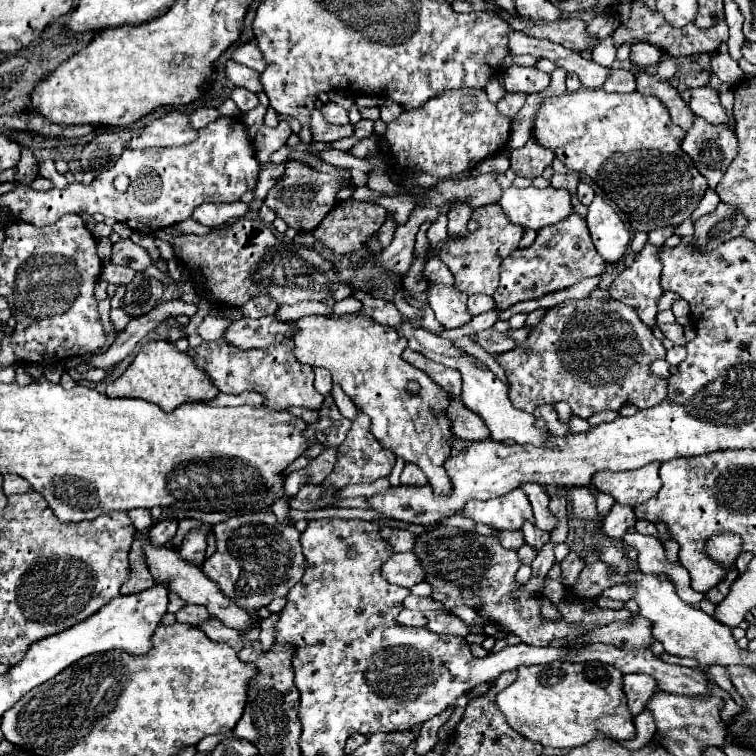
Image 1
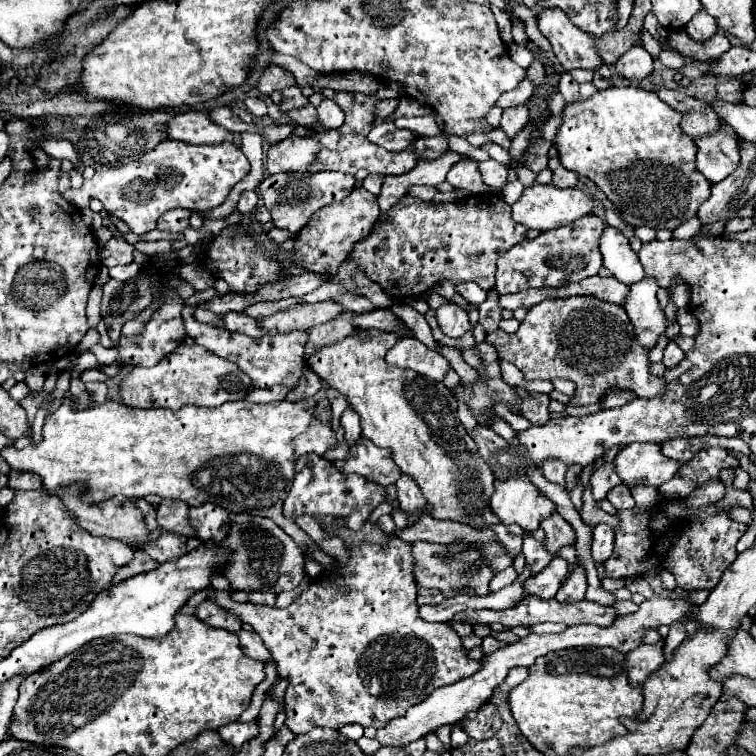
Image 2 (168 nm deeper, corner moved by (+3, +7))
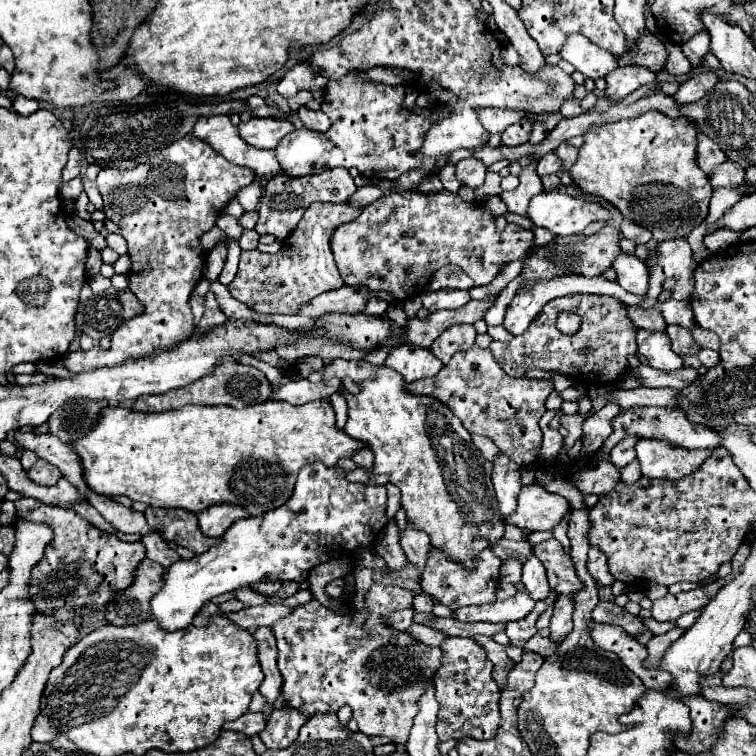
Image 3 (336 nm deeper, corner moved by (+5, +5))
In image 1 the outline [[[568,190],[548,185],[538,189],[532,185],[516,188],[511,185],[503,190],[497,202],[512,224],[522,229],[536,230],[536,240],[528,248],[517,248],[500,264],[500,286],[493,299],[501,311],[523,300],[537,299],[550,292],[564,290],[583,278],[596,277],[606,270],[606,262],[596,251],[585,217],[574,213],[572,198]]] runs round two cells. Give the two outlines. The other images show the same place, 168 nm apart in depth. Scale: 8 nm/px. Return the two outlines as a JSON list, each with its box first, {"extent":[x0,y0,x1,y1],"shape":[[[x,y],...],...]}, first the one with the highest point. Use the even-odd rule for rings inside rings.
[{"extent":[497,185,573,231],"shape":[[[511,185],[503,190],[497,202],[512,224],[522,229],[540,231],[569,218],[573,213],[572,198],[568,190],[557,189],[548,185],[538,189],[532,185],[516,188]]]},{"extent":[493,213,606,311],"shape":[[[573,213],[558,224],[541,228],[535,239],[528,248],[517,248],[500,264],[500,286],[493,299],[501,311],[523,300],[564,290],[583,278],[600,276],[606,270],[606,262],[595,249],[585,217]]]}]

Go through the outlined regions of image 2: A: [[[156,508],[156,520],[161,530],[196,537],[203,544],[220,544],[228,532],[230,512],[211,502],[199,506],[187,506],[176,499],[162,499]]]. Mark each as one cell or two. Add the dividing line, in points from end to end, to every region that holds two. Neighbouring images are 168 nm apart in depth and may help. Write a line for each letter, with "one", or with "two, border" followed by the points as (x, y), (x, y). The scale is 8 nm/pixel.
A: two, border (189, 506), (187, 519), (194, 536)

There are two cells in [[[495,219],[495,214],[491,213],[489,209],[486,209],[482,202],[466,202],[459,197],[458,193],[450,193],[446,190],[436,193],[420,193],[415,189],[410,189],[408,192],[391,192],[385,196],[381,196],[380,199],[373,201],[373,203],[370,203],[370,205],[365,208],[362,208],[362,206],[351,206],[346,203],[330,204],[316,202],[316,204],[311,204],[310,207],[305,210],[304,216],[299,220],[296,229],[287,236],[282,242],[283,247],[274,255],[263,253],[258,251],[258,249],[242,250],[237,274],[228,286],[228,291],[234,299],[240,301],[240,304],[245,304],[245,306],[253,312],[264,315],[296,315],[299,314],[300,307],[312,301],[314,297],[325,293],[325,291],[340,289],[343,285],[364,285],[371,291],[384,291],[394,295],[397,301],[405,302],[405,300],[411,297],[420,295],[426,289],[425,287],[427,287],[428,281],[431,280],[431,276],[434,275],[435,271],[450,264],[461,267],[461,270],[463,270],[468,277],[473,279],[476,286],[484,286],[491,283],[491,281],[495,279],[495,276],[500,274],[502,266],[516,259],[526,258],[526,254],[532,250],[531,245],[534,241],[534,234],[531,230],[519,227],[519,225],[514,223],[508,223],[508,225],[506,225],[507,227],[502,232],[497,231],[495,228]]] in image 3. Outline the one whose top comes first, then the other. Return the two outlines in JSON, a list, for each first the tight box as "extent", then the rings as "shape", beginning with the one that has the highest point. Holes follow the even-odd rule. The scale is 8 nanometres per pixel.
[{"extent":[330,189,534,302],"shape":[[[410,189],[408,192],[391,192],[385,196],[381,196],[380,199],[373,201],[373,203],[370,203],[370,205],[365,208],[362,208],[360,215],[353,219],[353,221],[339,225],[339,227],[333,231],[333,236],[330,238],[331,251],[333,251],[336,265],[345,285],[364,285],[371,291],[384,291],[394,295],[397,301],[405,302],[405,300],[411,297],[420,295],[426,289],[425,287],[427,287],[428,281],[431,280],[431,276],[434,275],[435,271],[445,265],[454,264],[461,267],[461,270],[463,270],[468,277],[473,279],[476,286],[484,286],[491,283],[491,281],[495,279],[495,276],[500,274],[502,266],[516,259],[526,258],[526,254],[532,250],[531,245],[534,241],[534,234],[531,230],[519,227],[519,225],[514,223],[508,223],[508,225],[506,225],[507,227],[502,232],[499,232],[495,228],[495,219],[495,214],[491,213],[489,209],[486,209],[482,202],[466,202],[459,197],[458,193],[450,193],[446,190],[436,193],[420,193],[415,189]]]},{"extent":[228,202,362,315],"shape":[[[316,202],[316,204],[311,204],[305,210],[304,216],[299,220],[296,229],[282,242],[283,247],[274,255],[263,253],[258,249],[242,250],[237,274],[228,286],[229,293],[234,299],[240,301],[240,304],[245,304],[249,310],[256,313],[264,315],[296,315],[299,314],[300,307],[312,301],[314,297],[325,293],[325,291],[340,289],[345,285],[345,282],[341,278],[333,251],[331,251],[330,238],[339,225],[353,221],[360,215],[361,210],[362,206],[351,206],[346,203]]]}]

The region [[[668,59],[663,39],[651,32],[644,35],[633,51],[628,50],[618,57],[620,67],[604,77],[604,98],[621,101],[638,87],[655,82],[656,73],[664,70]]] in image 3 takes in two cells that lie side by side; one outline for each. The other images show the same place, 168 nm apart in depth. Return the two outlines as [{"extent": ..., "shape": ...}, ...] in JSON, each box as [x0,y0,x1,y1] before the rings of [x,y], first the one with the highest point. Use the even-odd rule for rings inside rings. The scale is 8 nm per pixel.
[{"extent":[618,33,669,73],"shape":[[[653,33],[644,35],[634,50],[628,50],[622,57],[618,57],[620,66],[637,64],[646,67],[653,73],[664,70],[669,59],[669,53],[665,48],[664,41]]]},{"extent":[604,64,656,102],"shape":[[[637,64],[620,66],[604,77],[604,81],[606,81],[604,98],[614,102],[621,101],[638,87],[653,83],[656,81],[655,79],[656,74],[646,67]]]}]

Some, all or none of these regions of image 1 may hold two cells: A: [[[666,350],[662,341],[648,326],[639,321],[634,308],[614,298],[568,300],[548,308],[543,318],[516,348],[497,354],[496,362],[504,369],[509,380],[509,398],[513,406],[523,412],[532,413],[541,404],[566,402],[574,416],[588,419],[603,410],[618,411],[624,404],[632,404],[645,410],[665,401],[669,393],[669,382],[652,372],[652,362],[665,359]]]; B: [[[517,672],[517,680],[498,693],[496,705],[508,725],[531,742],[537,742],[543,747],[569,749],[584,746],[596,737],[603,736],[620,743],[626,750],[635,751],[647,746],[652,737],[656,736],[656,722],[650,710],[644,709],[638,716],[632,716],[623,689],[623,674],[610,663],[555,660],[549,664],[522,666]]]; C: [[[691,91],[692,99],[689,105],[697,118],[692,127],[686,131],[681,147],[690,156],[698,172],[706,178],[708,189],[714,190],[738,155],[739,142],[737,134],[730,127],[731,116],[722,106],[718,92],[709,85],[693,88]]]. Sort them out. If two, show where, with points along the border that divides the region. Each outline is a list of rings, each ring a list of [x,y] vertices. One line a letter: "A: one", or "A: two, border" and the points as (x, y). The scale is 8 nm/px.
A: one
B: two, border (634, 717), (635, 736), (619, 742)
C: two, border (697, 117), (705, 119), (710, 124), (729, 125)

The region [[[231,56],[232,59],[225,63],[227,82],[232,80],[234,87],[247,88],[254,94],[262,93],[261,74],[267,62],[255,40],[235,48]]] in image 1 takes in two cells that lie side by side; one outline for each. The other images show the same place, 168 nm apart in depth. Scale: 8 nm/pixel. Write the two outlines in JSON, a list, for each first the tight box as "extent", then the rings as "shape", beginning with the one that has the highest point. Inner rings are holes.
[{"extent":[231,40,267,75],"shape":[[[255,40],[235,48],[231,56],[232,61],[238,62],[238,64],[246,65],[249,68],[253,68],[253,70],[256,70],[260,73],[260,75],[267,67],[264,55],[262,55],[262,52],[260,48],[258,48]]]},{"extent":[225,61,264,94],"shape":[[[226,61],[225,63],[225,74],[227,82],[234,82],[232,86],[247,88],[254,94],[262,93],[264,88],[261,81],[261,75],[253,68],[249,68],[246,65],[238,64],[238,62]]]}]

